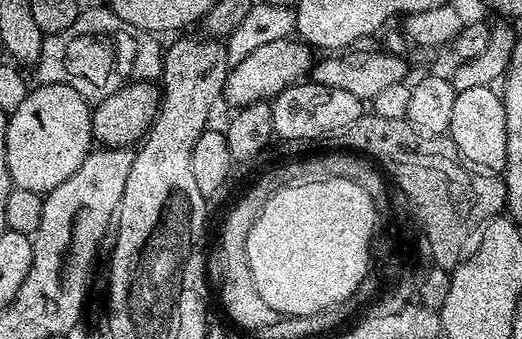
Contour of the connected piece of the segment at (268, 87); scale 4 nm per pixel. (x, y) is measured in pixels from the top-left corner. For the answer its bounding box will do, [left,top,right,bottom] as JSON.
[222,38,313,110]

